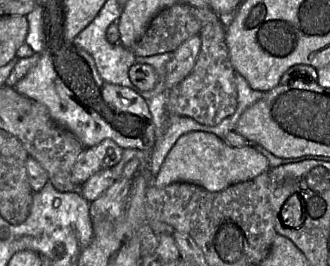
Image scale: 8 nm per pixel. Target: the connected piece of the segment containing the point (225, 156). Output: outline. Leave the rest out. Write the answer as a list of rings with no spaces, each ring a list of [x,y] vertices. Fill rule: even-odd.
[[[196,131],[183,134],[177,140],[150,185],[164,188],[173,183],[191,183],[210,192],[219,192],[252,180],[269,169],[268,159],[254,147],[234,148],[215,134]]]

